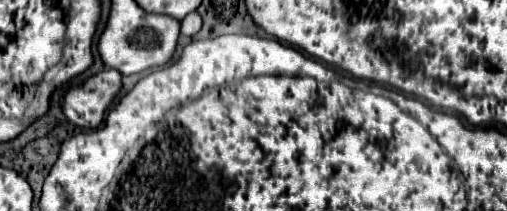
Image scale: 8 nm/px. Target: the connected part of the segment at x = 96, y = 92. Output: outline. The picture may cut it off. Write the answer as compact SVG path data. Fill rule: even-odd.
M102 70L82 86L68 90L62 106L66 118L80 128L96 130L104 122L104 114L120 94L120 88L122 74L118 70Z

